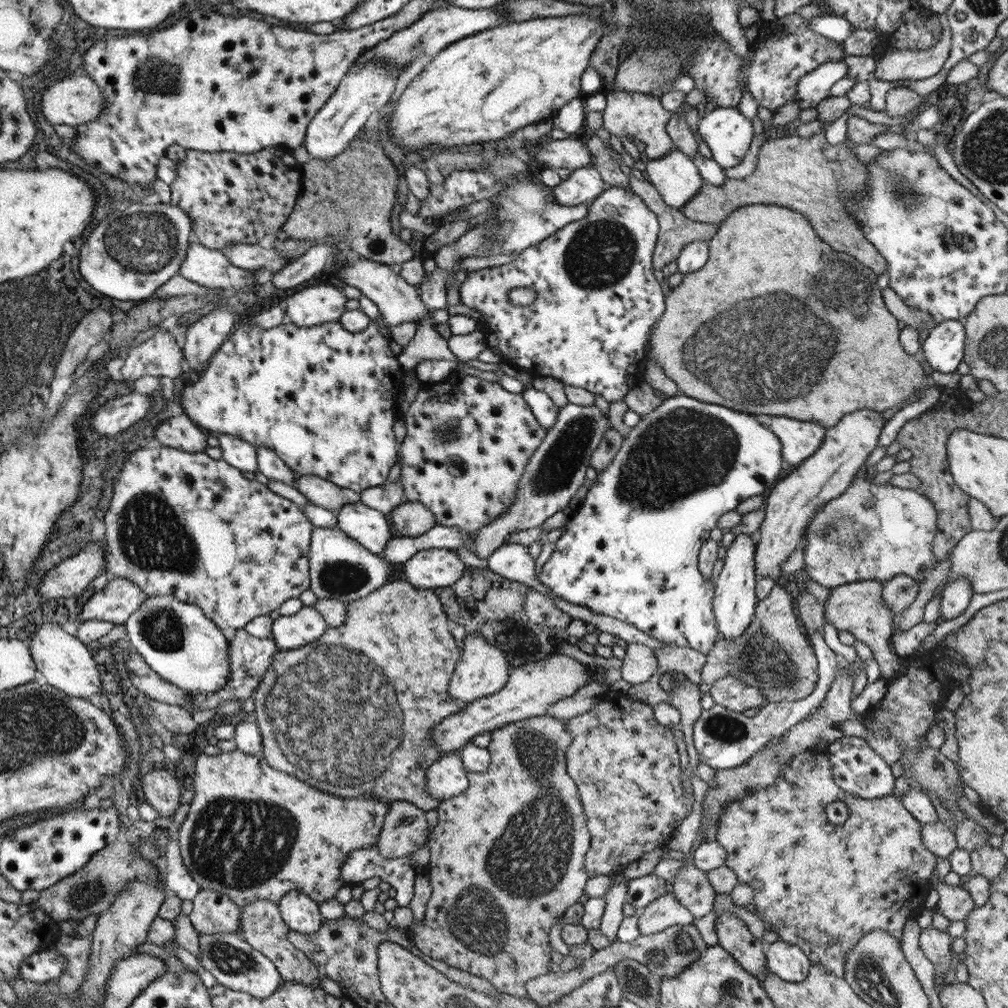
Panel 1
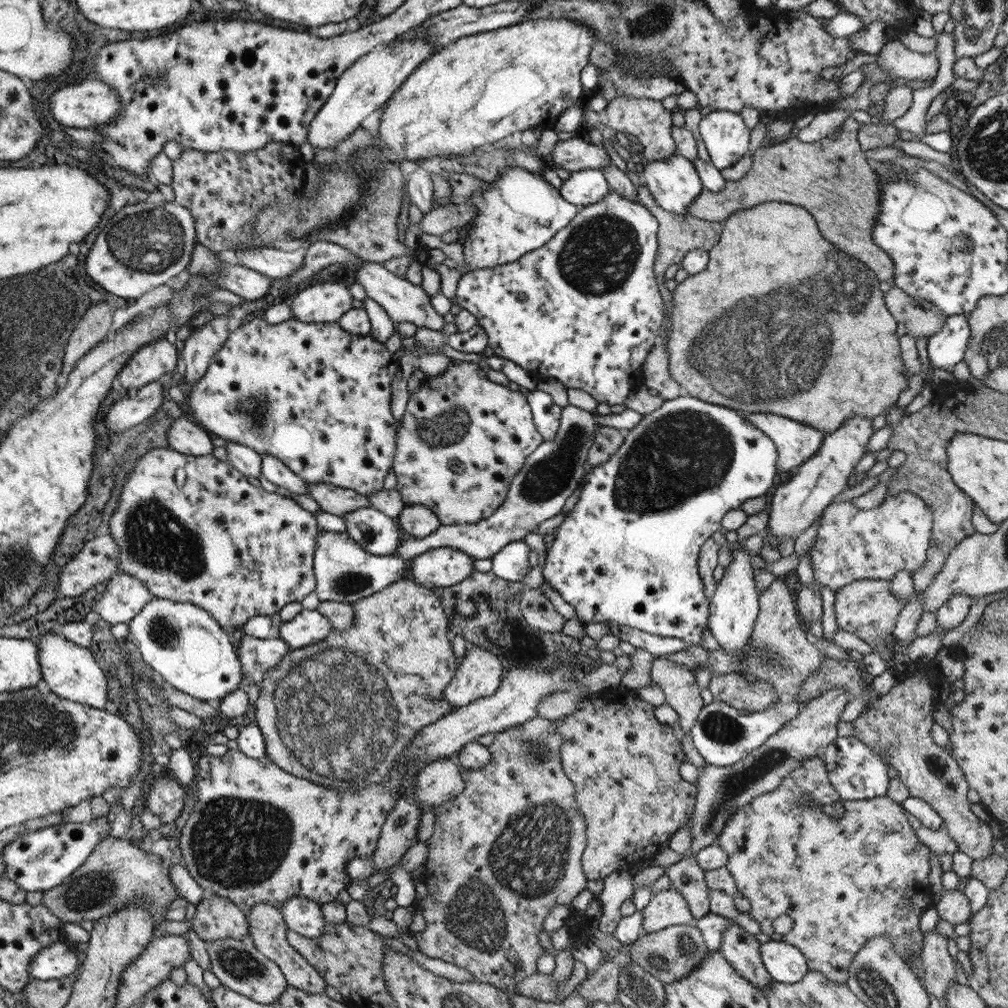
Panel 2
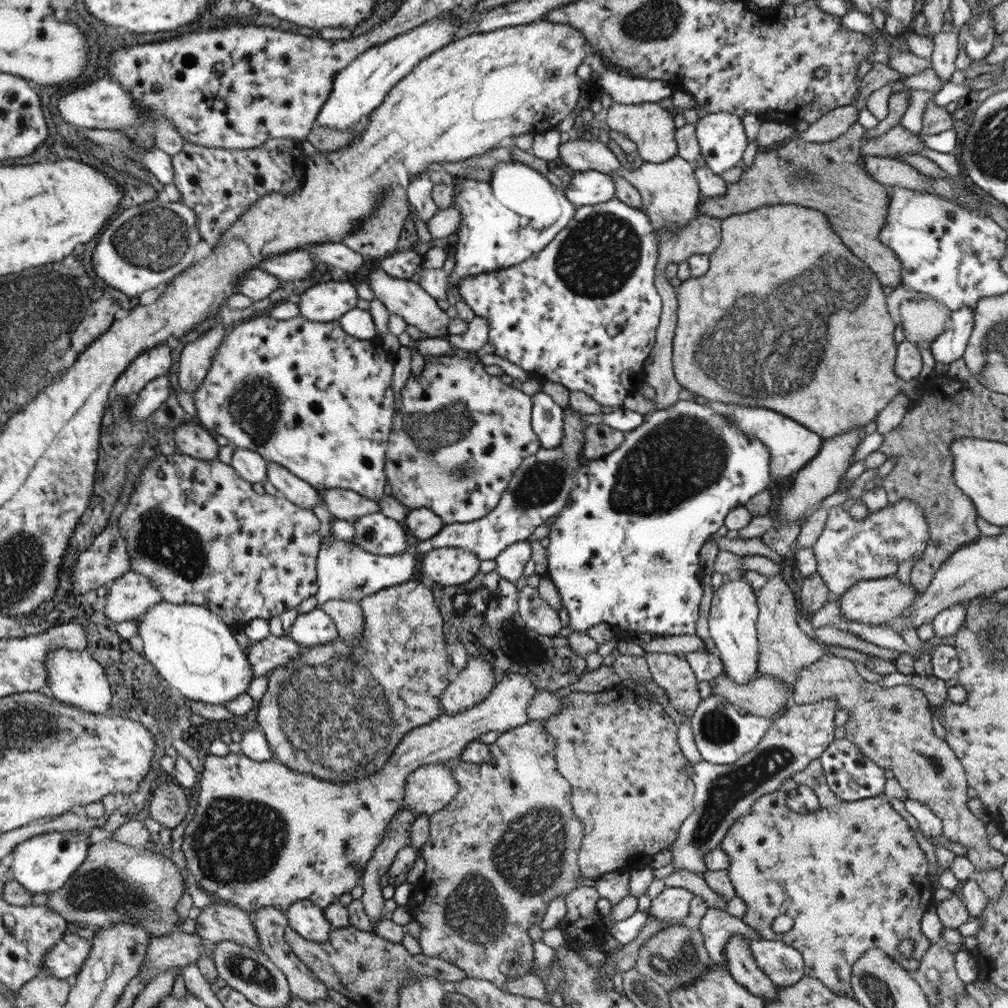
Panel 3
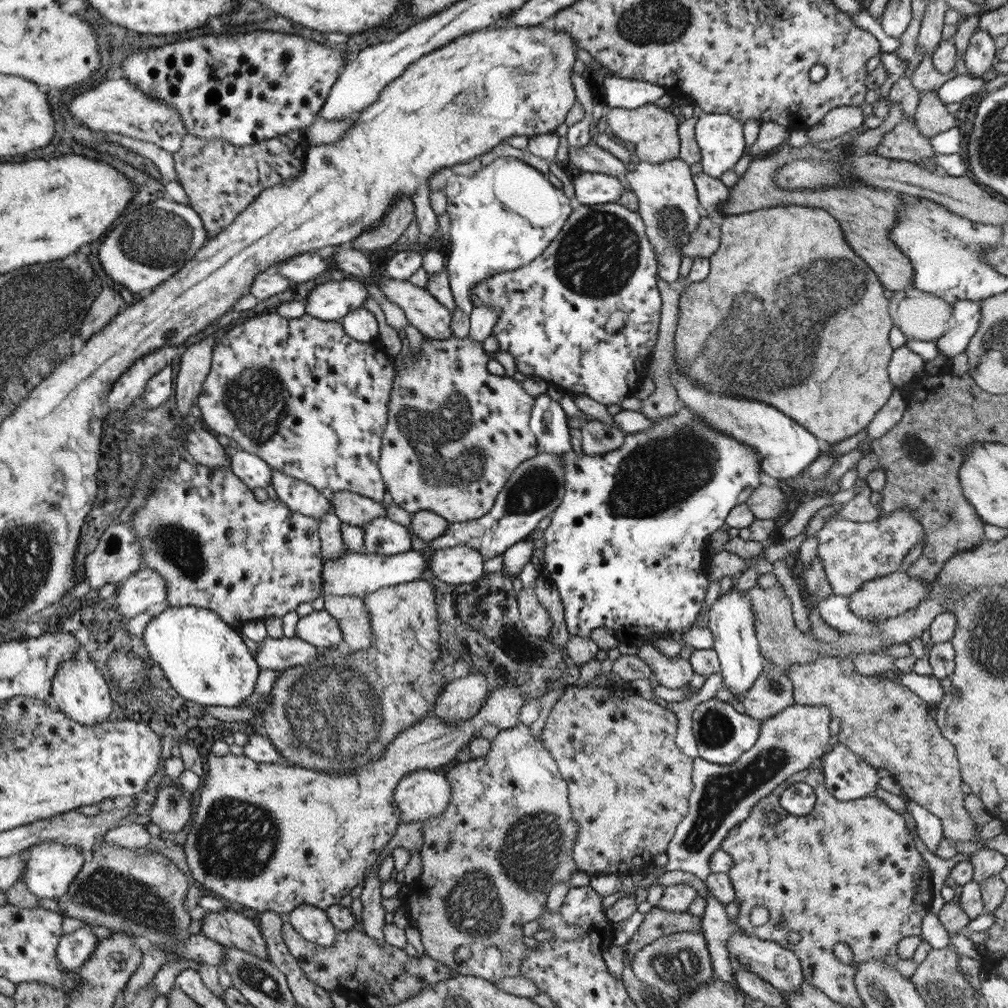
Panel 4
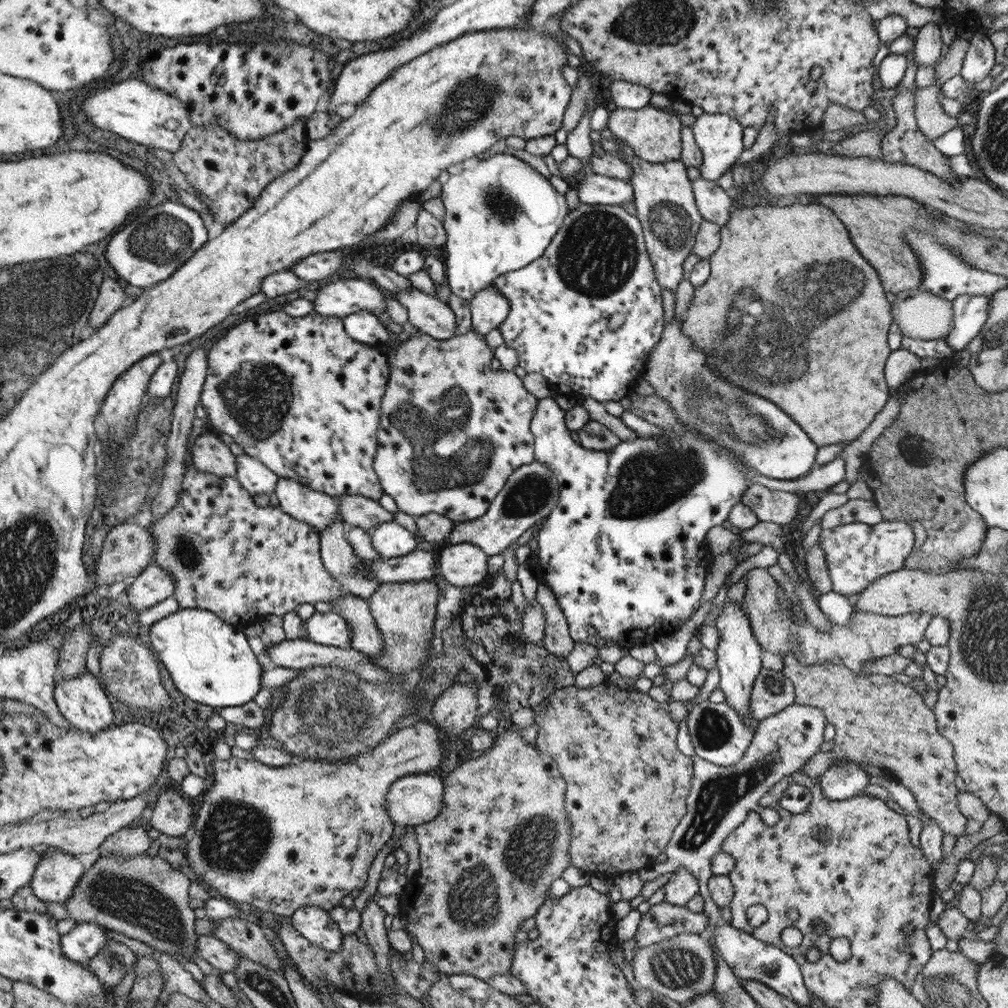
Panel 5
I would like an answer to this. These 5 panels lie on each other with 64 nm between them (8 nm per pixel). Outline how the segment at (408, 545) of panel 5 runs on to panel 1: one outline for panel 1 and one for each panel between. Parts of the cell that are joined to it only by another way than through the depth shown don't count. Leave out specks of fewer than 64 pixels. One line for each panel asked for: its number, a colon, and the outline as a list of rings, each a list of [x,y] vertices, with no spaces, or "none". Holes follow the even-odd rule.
1: [[[361,502],[341,506],[335,512],[335,518],[339,530],[343,530],[351,540],[375,556],[379,556],[387,540],[393,538],[391,522],[387,516]]]
2: [[[359,508],[343,518],[347,536],[371,556],[391,556],[399,546],[399,526],[375,508]]]
3: [[[381,512],[365,514],[351,522],[355,528],[353,544],[373,556],[393,556],[405,552],[407,530]]]
4: [[[379,516],[369,520],[363,528],[363,550],[375,556],[397,556],[411,552],[411,532],[389,520],[387,516]]]

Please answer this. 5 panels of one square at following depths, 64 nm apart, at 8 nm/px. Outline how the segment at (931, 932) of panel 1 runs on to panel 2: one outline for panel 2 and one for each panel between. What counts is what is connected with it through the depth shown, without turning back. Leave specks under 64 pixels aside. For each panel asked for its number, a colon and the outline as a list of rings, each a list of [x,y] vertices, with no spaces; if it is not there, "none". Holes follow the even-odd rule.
2: [[[927,932],[923,934],[921,944],[921,962],[925,972],[921,974],[921,984],[927,994],[933,994],[937,1000],[945,1000],[947,988],[955,986],[955,962],[947,952],[947,938]]]

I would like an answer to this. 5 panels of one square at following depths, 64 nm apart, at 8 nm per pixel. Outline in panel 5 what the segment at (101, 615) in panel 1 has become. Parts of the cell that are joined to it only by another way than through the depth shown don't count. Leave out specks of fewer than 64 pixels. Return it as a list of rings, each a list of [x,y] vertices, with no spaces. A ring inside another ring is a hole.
[[[149,564],[143,572],[135,576],[135,580],[127,588],[129,608],[137,610],[139,614],[145,608],[157,606],[169,596],[173,596],[173,588],[175,588],[175,580],[171,578],[171,574],[159,566]]]

